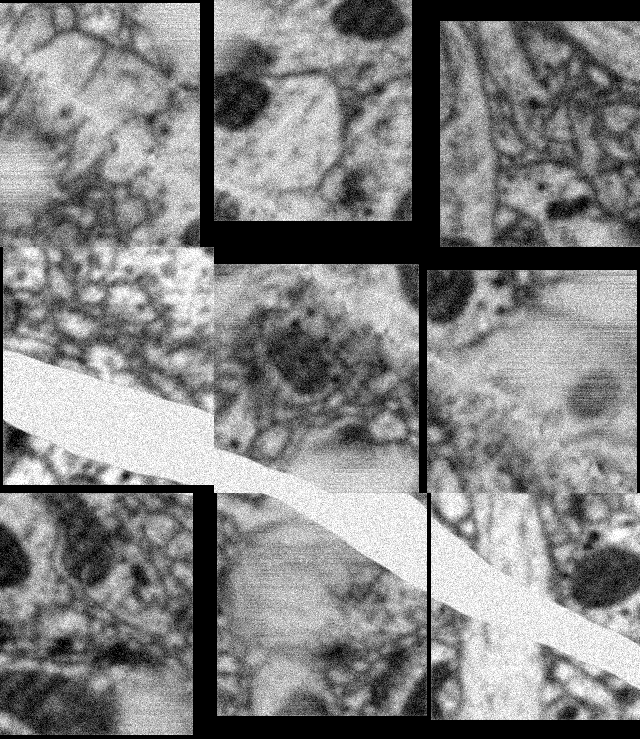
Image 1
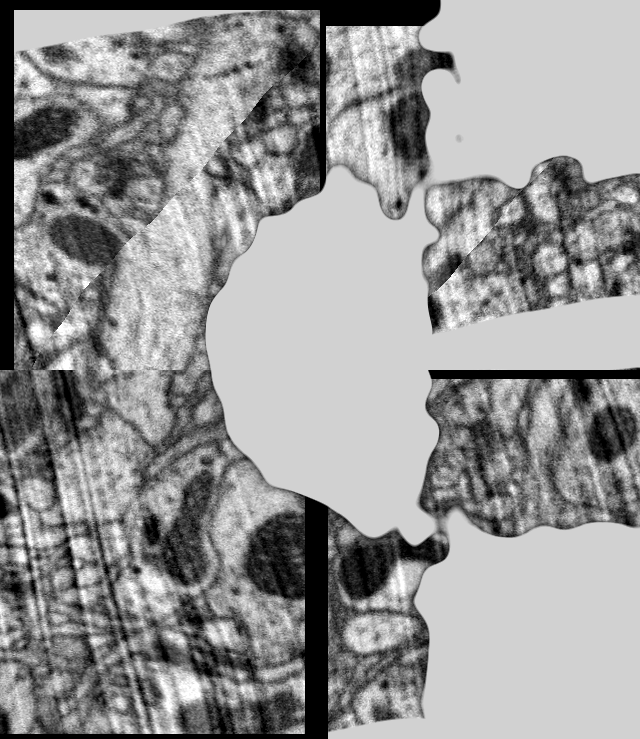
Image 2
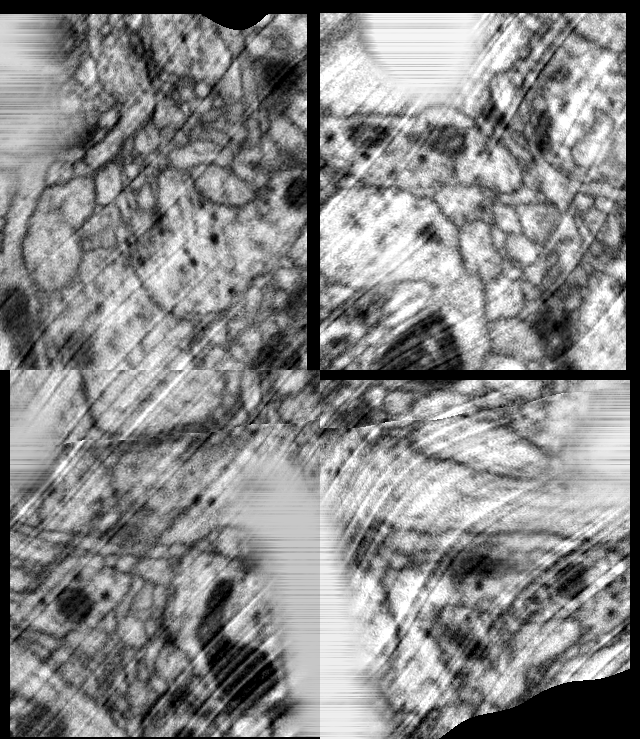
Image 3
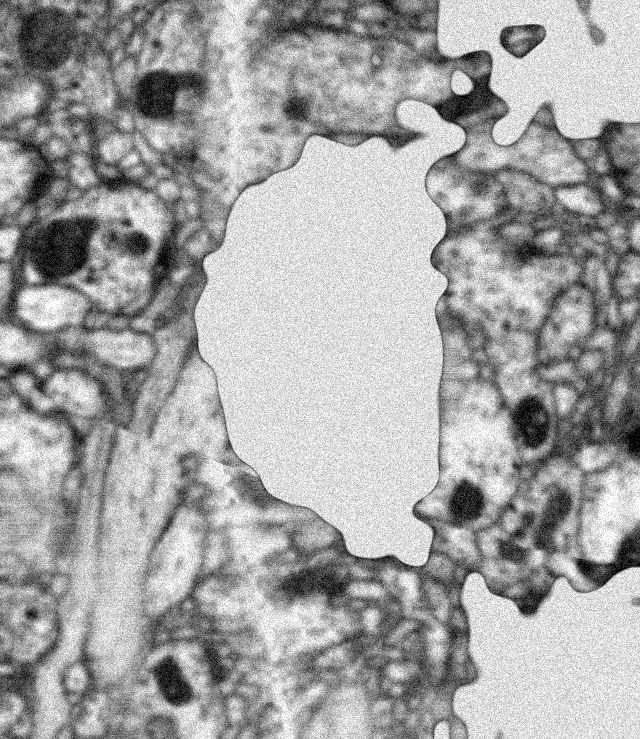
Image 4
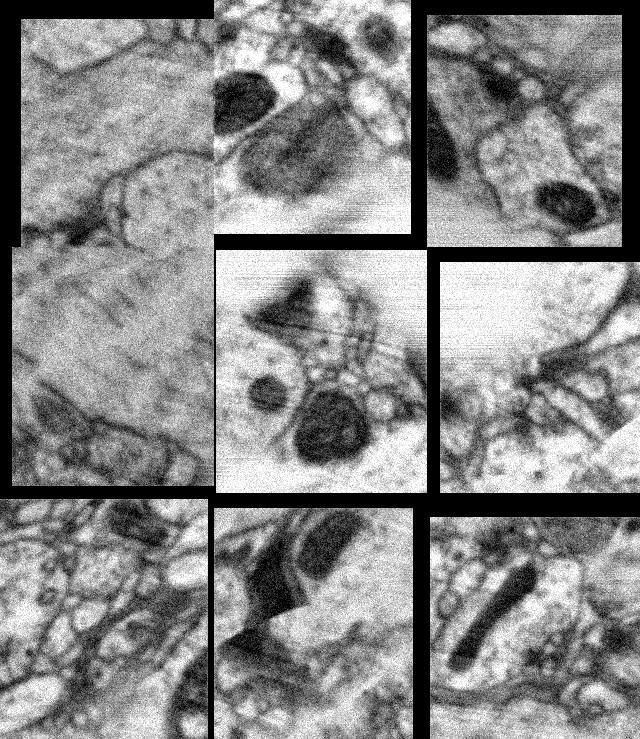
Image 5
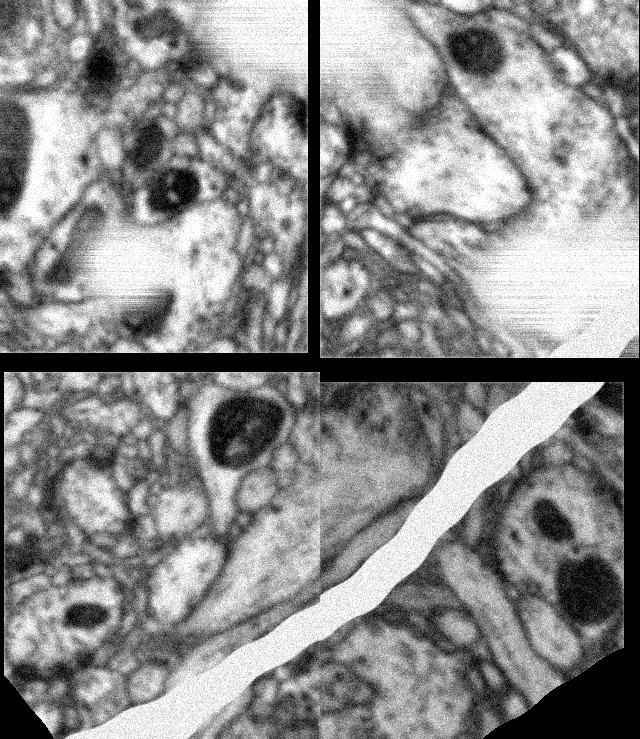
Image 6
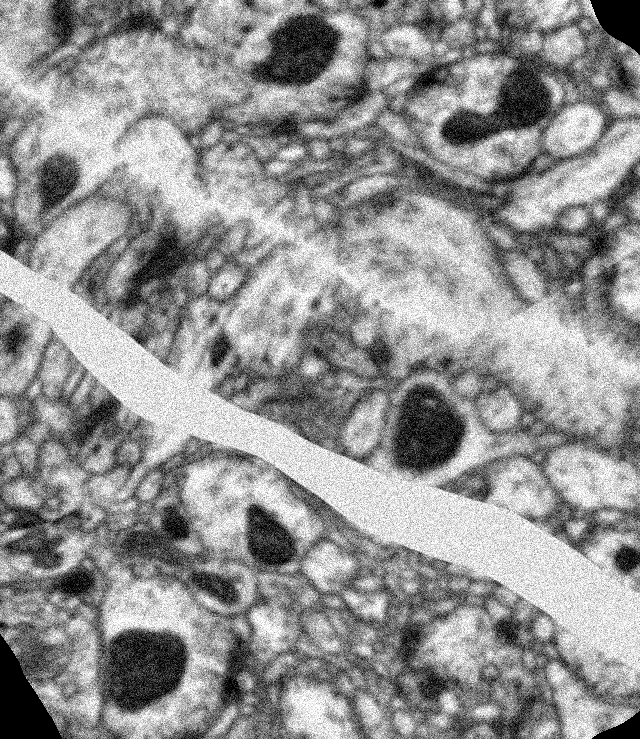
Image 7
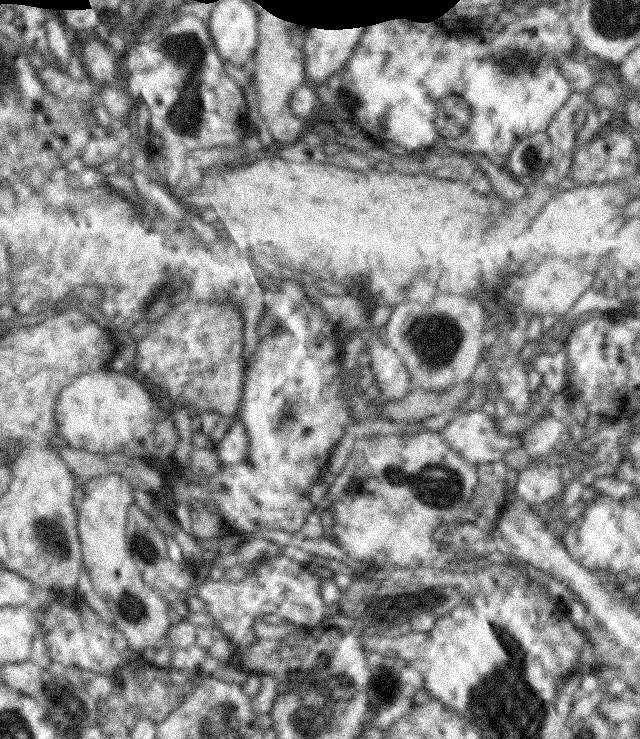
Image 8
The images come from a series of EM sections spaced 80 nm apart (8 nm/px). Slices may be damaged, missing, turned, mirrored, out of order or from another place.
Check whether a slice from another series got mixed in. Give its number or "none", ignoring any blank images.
5

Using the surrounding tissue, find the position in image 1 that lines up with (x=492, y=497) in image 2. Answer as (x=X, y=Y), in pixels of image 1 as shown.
(x=514, y=142)

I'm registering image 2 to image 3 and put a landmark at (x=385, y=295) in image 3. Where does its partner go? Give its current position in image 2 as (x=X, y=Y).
(x=42, y=475)

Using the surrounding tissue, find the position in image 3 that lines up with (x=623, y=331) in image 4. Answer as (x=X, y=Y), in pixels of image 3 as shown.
(x=208, y=121)

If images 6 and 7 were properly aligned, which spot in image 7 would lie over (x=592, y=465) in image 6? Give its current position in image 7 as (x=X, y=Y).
(x=401, y=84)

